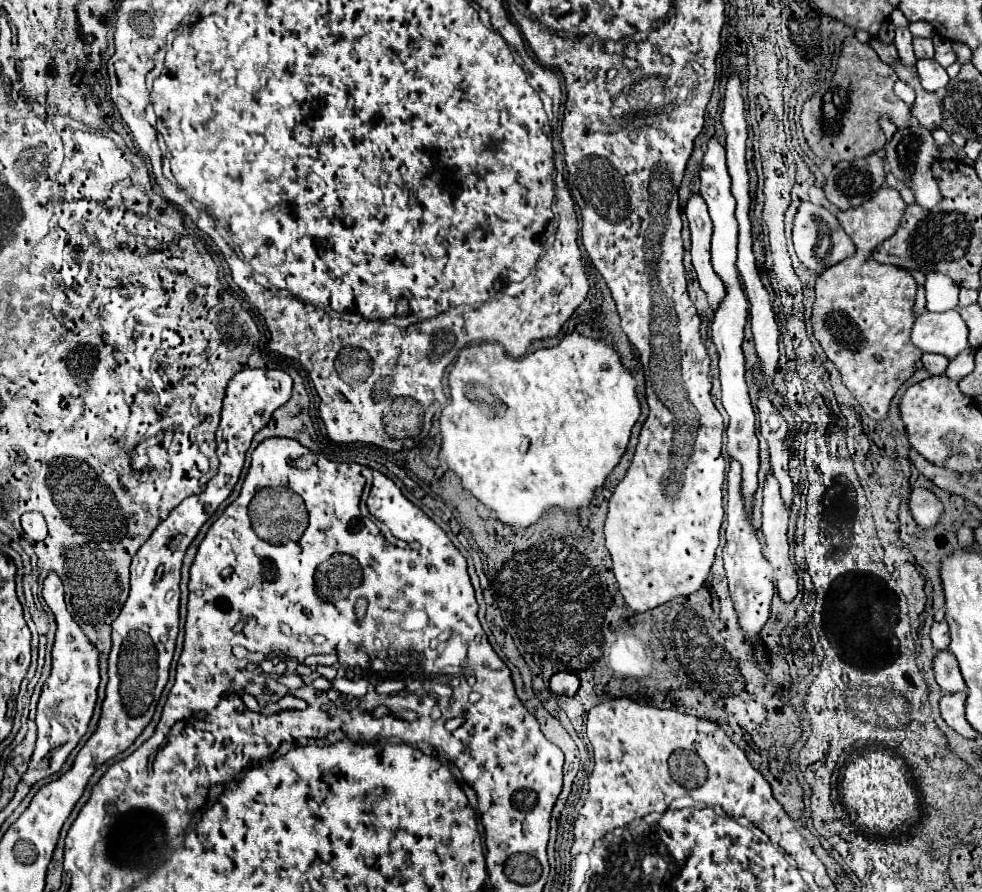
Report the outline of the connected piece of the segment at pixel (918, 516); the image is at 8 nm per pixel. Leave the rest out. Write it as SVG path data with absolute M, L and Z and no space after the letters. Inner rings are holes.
M913 489L909 497L909 507L911 507L913 519L921 529L931 529L943 513L941 501L927 489Z

